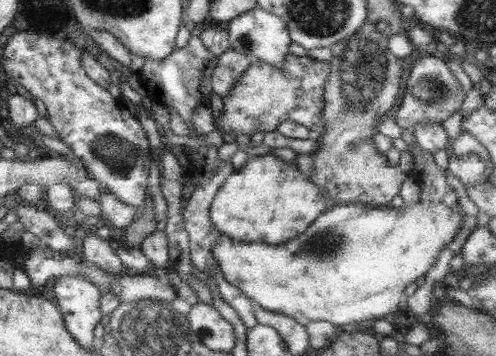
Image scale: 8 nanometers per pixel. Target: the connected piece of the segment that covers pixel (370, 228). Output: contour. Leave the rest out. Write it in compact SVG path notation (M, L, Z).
M421 200L415 201L415 203L407 206L394 209L393 207L378 207L378 208L359 208L359 206L333 206L331 210L326 210L325 214L321 213L321 216L317 218L317 222L313 222L313 226L309 226L309 230L305 230L305 234L299 234L297 238L293 238L293 242L285 242L285 244L277 244L273 246L263 243L247 243L233 240L227 234L223 234L219 238L219 242L215 244L213 248L213 255L215 259L219 261L219 269L225 275L225 278L235 286L245 291L245 294L249 295L251 299L257 299L259 304L269 311L275 311L281 313L287 317L293 318L298 324L304 326L307 322L313 320L324 320L335 325L337 329L341 325L347 325L349 322L365 324L365 322L372 319L381 319L381 316L385 314L391 314L396 312L397 304L405 300L406 296L403 294L403 289L407 284L411 284L414 280L417 280L419 276L425 276L425 272L433 266L433 260L437 260L437 254L439 250L449 244L455 234L461 230L461 214L459 211L459 205L455 207L449 207L443 205L443 203L424 203Z

